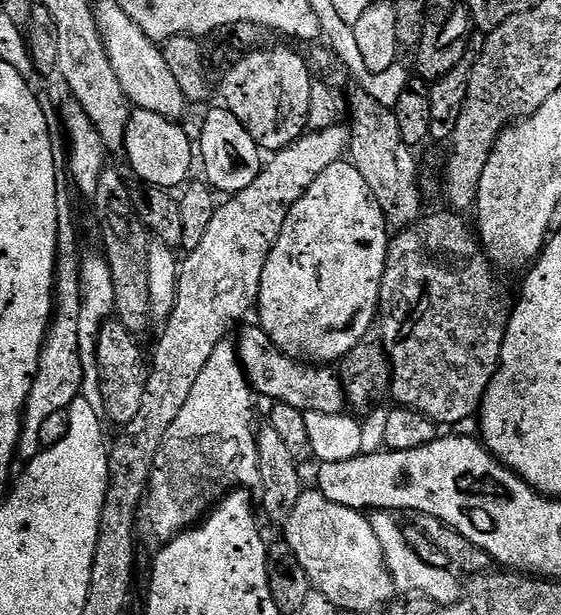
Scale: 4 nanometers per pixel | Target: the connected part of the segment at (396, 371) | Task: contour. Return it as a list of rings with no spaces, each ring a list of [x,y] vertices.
[[[455,211],[440,212],[437,216],[425,215],[417,224],[411,224],[408,228],[397,231],[391,237],[386,258],[386,270],[382,274],[382,286],[380,287],[380,307],[378,309],[378,336],[384,341],[384,349],[388,355],[388,361],[392,364],[392,391],[391,399],[399,407],[409,408],[429,416],[437,426],[444,424],[460,424],[477,415],[480,410],[480,402],[483,400],[490,382],[494,378],[496,368],[500,364],[500,355],[504,345],[504,335],[508,332],[508,318],[510,304],[504,300],[496,300],[500,292],[496,289],[496,276],[493,265],[490,263],[477,233],[463,220],[463,215]]]

